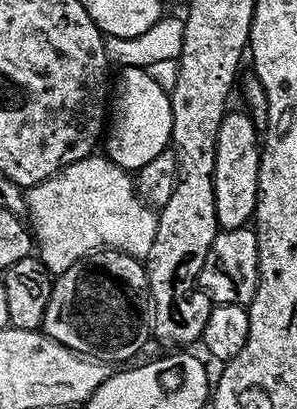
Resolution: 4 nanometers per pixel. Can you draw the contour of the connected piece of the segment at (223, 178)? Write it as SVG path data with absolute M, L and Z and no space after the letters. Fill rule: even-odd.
M227 112L217 136L214 178L214 217L221 228L245 228L248 210L255 212L260 201L259 167L260 157L253 153L258 133L253 119L246 113Z

